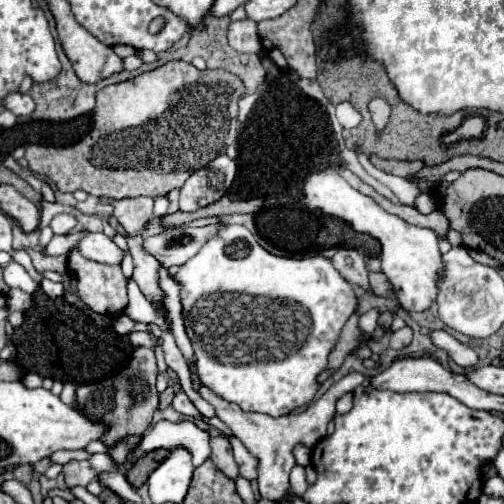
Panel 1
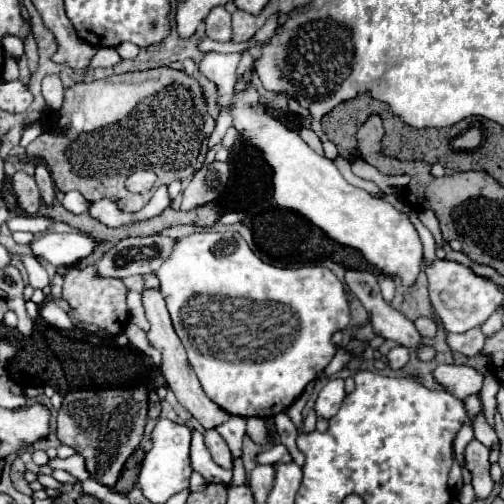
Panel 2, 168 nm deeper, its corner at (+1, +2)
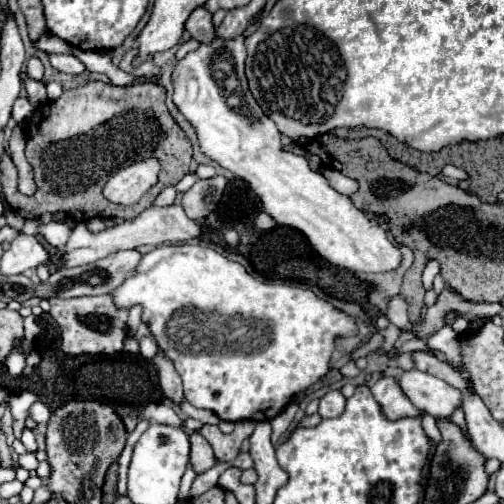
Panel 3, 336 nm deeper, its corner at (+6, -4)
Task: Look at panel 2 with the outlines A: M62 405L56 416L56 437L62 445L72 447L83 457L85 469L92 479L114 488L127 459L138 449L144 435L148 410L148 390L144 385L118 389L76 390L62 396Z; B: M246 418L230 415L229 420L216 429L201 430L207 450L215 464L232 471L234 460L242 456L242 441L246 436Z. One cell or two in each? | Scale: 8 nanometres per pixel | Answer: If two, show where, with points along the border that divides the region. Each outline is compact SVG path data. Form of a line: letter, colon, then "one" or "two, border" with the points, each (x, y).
A: one
B: two, border (216, 429), (226, 442), (233, 460)

